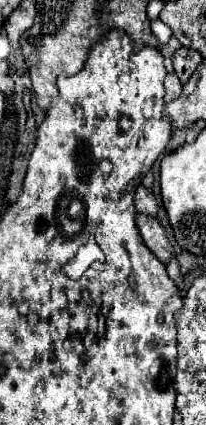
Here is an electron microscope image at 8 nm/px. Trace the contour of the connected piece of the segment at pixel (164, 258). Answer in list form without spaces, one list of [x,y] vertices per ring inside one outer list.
[[[138,213],[136,223],[138,223],[138,229],[140,229],[140,235],[142,235],[144,243],[148,245],[148,249],[150,249],[162,263],[168,263],[172,257],[176,257],[176,251],[174,251],[174,247],[168,243],[166,231],[164,231],[164,227],[158,223],[158,219]]]

